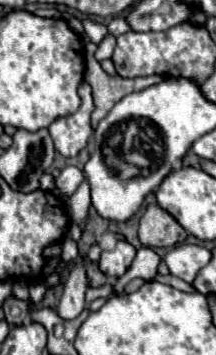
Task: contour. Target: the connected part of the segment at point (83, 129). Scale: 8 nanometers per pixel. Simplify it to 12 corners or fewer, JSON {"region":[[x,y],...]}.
{"region":[[79,87],[81,105],[49,125],[55,151],[75,157],[93,133],[91,87]]}

